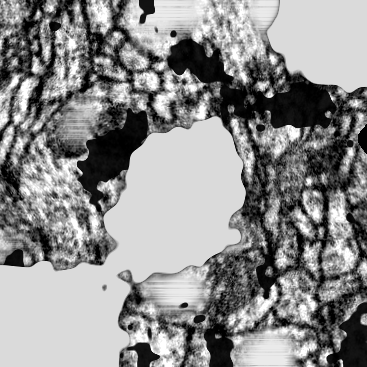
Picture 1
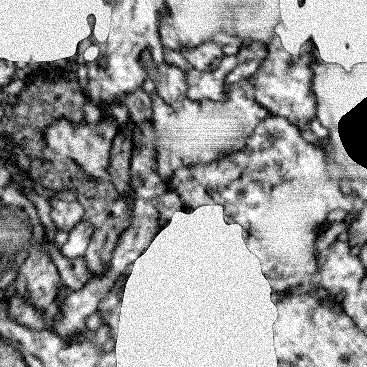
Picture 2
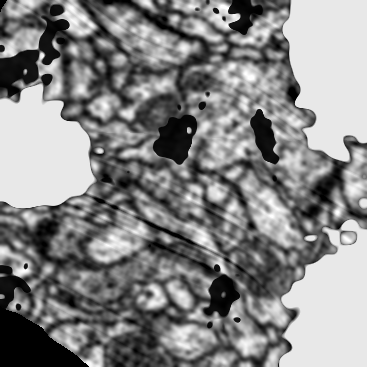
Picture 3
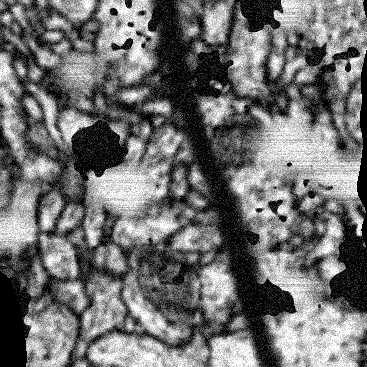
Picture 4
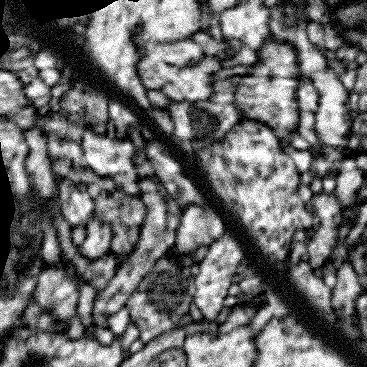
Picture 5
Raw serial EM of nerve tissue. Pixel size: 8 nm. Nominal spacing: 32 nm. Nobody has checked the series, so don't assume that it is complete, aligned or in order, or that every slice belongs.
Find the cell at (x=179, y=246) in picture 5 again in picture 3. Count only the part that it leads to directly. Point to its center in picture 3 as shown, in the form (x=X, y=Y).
(x=217, y=191)

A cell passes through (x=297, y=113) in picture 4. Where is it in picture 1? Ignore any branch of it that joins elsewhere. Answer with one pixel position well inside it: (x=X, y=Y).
(x=22, y=99)

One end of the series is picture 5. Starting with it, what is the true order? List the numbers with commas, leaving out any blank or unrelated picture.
5, 2, 3, 1, 4

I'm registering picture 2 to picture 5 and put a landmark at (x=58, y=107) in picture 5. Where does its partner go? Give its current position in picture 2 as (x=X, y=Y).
(x=11, y=111)

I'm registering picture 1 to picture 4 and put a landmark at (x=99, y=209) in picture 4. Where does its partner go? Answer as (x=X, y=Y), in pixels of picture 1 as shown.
(x=268, y=213)

